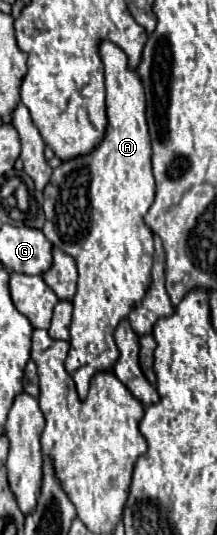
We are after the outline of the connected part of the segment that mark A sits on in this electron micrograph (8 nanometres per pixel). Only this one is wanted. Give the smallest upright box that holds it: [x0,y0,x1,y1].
[42,41,156,399]

